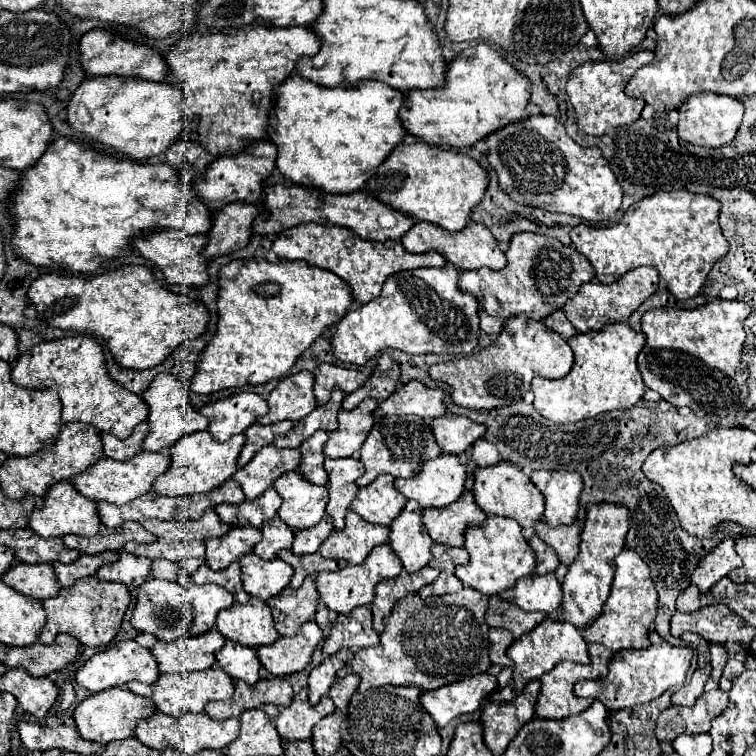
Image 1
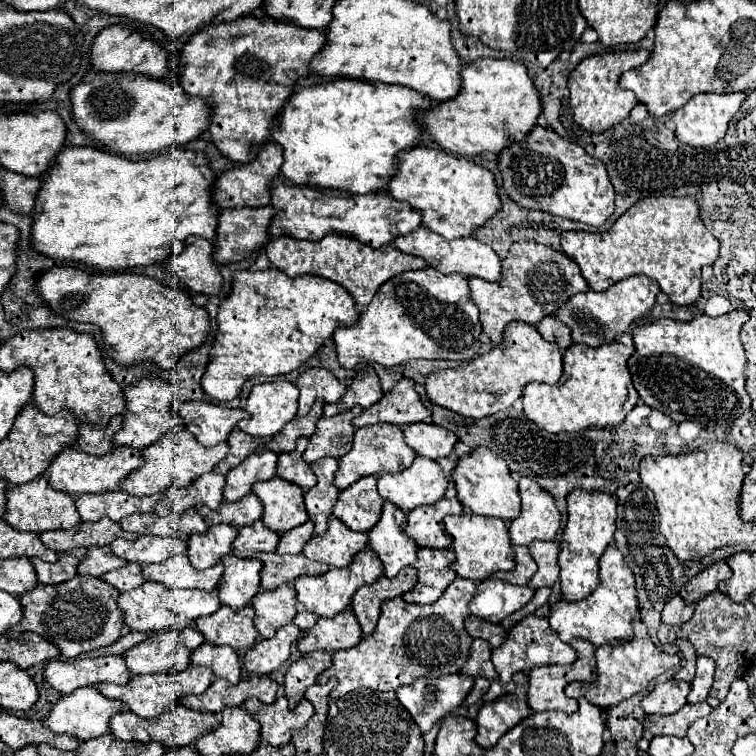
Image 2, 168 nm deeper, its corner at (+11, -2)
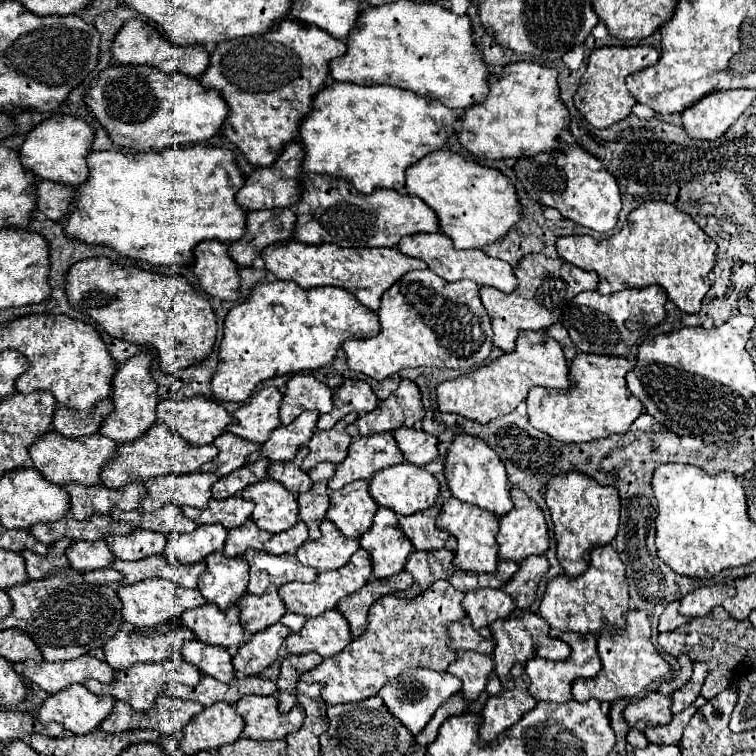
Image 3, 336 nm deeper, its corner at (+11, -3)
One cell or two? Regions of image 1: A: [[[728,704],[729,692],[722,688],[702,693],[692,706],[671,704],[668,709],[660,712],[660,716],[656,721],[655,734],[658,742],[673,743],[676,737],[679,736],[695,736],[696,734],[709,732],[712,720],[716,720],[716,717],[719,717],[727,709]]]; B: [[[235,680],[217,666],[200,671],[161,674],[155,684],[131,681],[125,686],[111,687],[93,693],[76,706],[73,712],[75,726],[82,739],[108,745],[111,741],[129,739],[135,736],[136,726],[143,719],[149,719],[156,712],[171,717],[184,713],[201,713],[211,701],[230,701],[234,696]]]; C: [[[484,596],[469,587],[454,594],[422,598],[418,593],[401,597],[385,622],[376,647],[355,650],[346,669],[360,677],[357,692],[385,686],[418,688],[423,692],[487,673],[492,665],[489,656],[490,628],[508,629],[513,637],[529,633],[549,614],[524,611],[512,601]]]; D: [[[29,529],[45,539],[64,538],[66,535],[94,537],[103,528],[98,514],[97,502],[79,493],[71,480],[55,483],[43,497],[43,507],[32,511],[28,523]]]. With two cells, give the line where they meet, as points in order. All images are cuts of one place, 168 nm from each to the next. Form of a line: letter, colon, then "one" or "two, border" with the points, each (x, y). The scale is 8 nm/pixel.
A: one
B: two, border (125, 685), (137, 694), (149, 698), (155, 704), (157, 711)
C: two, border (489, 596), (485, 619), (491, 627)
D: one

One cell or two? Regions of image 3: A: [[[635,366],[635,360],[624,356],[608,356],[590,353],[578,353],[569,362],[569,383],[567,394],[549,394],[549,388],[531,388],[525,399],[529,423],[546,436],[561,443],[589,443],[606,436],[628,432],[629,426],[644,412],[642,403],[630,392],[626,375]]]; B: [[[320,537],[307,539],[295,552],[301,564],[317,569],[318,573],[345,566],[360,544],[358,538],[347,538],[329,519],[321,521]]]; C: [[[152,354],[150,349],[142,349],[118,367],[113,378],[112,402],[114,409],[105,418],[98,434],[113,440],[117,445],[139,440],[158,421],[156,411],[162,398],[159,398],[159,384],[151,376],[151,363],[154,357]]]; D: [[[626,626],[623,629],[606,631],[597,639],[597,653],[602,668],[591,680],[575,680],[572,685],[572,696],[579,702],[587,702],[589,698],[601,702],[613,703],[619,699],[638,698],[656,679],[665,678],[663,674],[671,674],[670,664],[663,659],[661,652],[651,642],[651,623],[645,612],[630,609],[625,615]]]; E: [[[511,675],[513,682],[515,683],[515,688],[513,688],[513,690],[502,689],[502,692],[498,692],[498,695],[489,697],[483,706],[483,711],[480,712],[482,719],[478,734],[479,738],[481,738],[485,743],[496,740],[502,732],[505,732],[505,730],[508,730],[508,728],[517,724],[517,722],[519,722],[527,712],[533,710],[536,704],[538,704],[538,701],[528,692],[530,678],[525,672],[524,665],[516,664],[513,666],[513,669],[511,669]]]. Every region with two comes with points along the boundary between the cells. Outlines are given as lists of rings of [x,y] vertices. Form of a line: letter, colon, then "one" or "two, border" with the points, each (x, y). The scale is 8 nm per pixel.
A: one
B: one
C: one
D: one
E: one

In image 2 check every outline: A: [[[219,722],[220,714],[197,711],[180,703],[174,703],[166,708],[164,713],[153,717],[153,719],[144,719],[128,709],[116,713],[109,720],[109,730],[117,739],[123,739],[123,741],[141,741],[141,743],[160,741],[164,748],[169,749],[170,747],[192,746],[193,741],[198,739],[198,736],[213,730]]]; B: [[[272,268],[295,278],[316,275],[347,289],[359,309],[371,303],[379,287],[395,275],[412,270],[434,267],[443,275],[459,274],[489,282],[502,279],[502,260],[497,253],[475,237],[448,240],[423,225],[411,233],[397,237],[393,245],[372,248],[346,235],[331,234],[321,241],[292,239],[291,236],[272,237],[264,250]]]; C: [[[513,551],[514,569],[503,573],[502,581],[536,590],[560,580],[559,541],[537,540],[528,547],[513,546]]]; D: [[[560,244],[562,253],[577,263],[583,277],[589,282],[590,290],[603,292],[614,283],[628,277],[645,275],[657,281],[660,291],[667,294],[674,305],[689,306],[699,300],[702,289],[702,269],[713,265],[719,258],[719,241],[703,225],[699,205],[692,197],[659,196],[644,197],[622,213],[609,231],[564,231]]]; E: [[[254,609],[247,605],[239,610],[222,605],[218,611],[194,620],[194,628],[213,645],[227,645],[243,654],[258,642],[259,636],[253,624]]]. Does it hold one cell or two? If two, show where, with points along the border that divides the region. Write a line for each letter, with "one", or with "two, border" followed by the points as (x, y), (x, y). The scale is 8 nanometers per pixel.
A: one
B: two, border (392, 245), (407, 254), (420, 256), (428, 265)
C: two, border (528, 547), (528, 552), (536, 564), (536, 568), (526, 585)
D: one
E: one

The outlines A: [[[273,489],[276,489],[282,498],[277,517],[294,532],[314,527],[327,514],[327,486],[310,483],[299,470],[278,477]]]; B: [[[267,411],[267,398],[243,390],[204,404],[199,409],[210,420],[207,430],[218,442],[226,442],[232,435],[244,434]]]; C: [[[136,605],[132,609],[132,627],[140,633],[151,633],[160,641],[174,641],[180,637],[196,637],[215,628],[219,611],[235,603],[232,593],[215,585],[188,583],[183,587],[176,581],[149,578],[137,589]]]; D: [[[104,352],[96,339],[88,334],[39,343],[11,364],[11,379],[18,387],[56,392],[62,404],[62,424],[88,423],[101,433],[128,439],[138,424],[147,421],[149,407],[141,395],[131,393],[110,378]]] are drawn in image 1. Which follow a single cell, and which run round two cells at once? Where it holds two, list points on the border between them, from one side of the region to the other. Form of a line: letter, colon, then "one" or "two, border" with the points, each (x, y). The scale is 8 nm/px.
A: one
B: one
C: one
D: one

